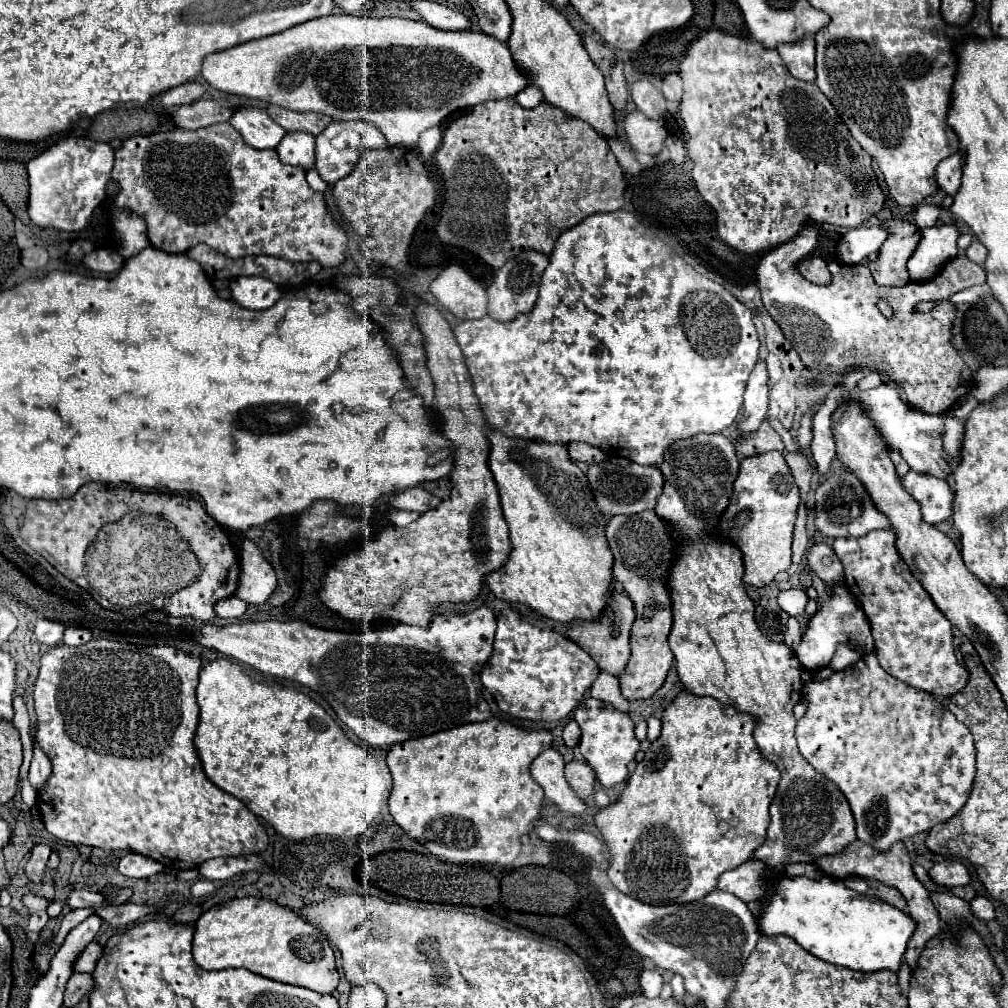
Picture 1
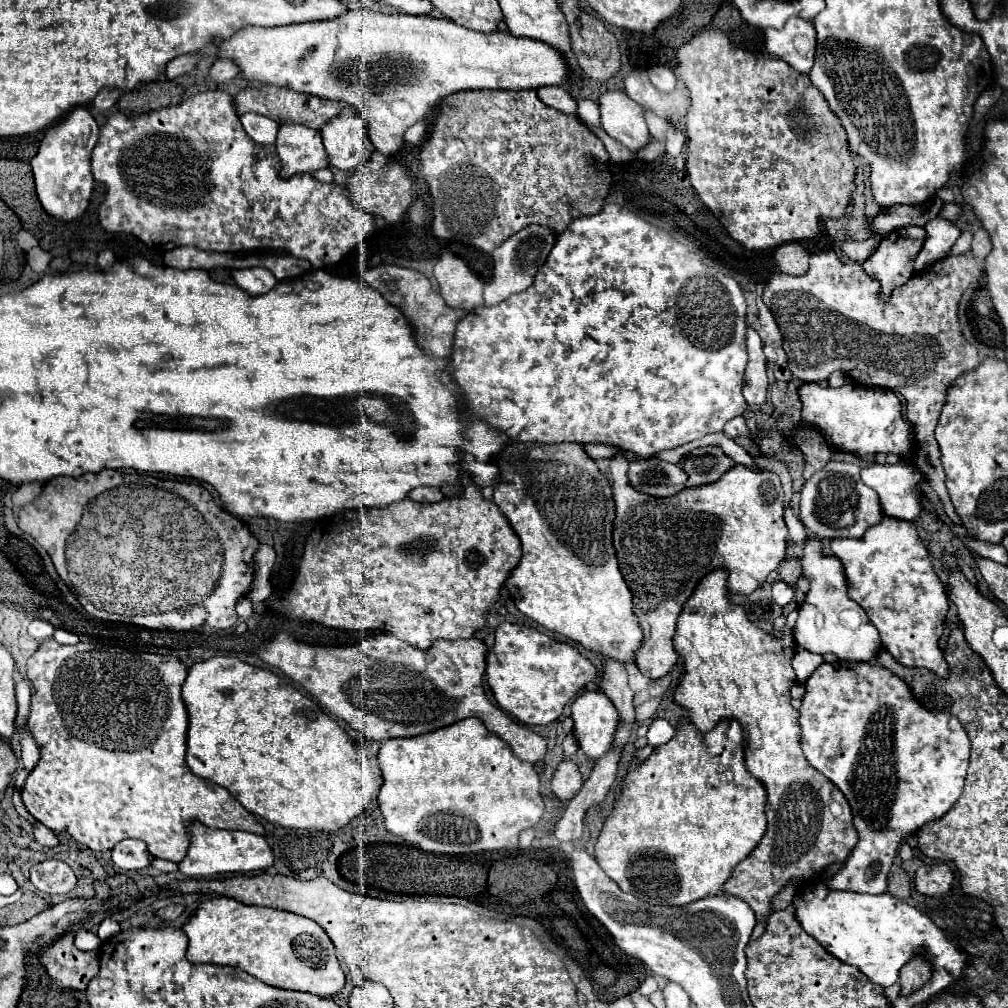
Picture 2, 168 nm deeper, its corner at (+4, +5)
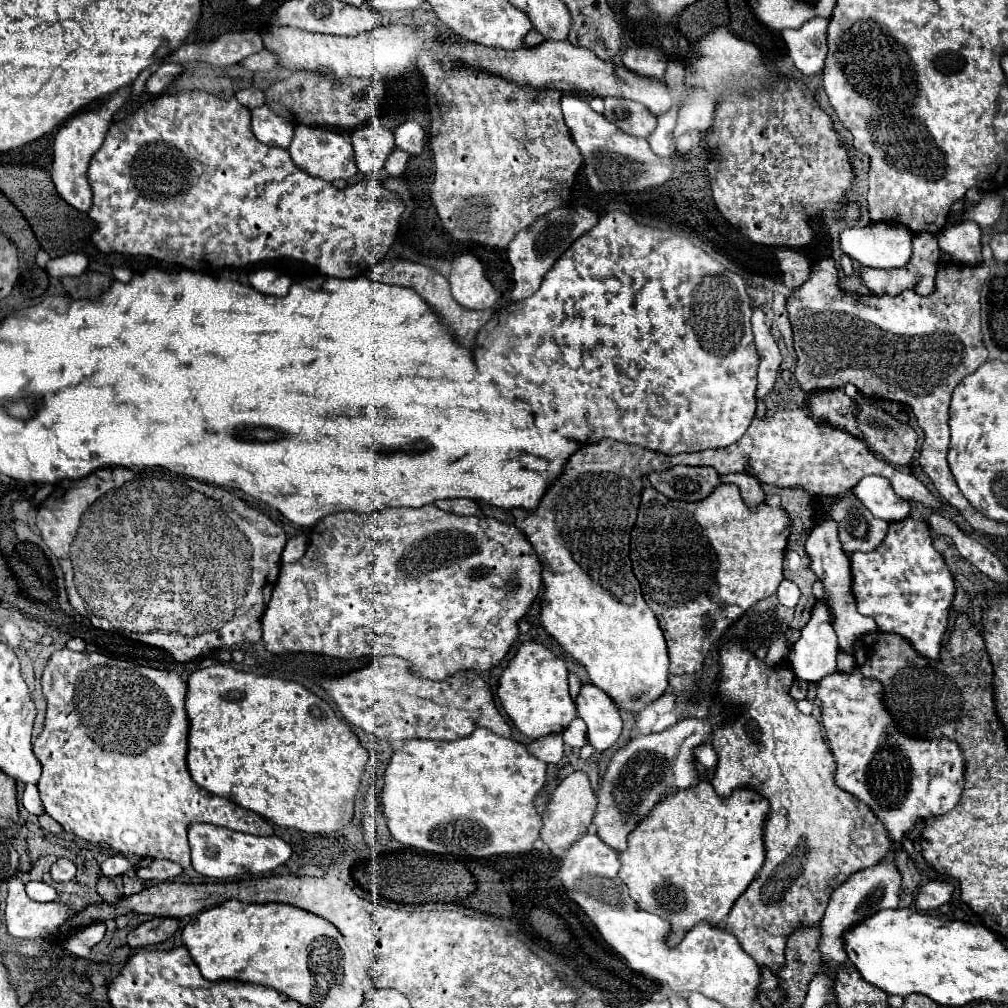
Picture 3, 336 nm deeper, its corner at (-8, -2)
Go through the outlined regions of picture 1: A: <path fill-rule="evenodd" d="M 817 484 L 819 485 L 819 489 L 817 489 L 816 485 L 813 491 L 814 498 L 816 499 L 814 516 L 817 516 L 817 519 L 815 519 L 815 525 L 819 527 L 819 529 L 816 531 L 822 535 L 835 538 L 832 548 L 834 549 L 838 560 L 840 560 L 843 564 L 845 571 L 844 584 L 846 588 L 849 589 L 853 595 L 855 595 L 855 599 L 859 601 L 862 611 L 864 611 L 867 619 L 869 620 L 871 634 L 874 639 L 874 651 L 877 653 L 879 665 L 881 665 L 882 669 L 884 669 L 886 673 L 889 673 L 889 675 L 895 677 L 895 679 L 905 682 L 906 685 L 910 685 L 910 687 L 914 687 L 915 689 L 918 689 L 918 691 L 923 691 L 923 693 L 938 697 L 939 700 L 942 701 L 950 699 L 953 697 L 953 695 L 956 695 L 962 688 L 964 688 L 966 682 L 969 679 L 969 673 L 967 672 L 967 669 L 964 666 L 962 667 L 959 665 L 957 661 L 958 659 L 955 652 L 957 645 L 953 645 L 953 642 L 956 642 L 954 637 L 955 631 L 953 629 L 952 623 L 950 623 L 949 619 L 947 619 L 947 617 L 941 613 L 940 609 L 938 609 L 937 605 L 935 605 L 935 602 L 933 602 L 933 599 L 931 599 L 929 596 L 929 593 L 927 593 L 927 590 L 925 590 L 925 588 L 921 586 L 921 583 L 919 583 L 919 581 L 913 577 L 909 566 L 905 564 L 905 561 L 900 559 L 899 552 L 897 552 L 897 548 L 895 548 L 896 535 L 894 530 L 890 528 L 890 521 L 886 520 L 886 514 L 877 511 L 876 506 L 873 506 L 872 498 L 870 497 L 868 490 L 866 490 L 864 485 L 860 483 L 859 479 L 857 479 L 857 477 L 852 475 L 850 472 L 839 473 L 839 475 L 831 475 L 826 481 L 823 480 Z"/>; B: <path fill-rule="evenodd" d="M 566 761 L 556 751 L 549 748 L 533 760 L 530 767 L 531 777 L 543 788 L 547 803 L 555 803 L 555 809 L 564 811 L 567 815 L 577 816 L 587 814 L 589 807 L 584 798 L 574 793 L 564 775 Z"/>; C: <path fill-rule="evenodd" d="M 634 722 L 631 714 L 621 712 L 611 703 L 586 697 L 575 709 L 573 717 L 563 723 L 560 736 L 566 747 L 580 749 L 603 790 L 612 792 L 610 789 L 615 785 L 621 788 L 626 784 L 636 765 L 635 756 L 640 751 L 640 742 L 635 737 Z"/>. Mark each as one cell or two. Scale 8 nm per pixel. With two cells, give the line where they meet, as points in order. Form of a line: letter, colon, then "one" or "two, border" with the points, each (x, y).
A: two, border (889, 528), (872, 530), (857, 537), (839, 536), (835, 538)
B: one
C: two, border (573, 716), (580, 730), (578, 746)

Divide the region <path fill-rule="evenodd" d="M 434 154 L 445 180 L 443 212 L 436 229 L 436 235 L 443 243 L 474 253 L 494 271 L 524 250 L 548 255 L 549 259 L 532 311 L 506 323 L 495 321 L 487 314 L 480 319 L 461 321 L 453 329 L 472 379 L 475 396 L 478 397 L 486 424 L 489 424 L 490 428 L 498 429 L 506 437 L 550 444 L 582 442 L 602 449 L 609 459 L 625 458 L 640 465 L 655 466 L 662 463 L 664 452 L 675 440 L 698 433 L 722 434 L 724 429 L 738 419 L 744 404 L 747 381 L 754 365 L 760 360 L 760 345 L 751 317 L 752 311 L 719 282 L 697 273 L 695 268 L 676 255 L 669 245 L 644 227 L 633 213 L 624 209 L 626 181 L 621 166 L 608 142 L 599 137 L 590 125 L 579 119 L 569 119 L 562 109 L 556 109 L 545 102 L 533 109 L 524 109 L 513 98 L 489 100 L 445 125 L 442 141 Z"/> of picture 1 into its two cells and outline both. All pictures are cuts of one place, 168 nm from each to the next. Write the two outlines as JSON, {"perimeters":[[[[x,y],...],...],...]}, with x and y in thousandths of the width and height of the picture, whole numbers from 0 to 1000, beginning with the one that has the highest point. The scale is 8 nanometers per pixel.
{"perimeters":[[[[509,97],[485,99],[476,102],[465,108],[464,113],[454,116],[439,126],[438,140],[431,153],[435,167],[439,171],[439,178],[441,179],[441,199],[439,199],[439,210],[436,217],[436,223],[434,223],[433,233],[439,241],[470,251],[472,255],[480,259],[490,269],[496,267],[502,259],[520,248],[529,248],[532,251],[546,253],[557,231],[560,231],[563,227],[567,227],[568,224],[586,212],[615,209],[620,203],[619,188],[621,180],[616,165],[612,161],[610,153],[606,150],[603,141],[594,136],[582,122],[574,118],[564,118],[559,113],[558,108],[552,108],[552,106],[541,101],[532,104],[529,108],[516,106]]],[[[615,207],[604,211],[589,211],[563,227],[553,236],[545,262],[539,269],[535,292],[528,309],[519,311],[509,318],[496,320],[486,313],[476,316],[457,318],[449,331],[453,336],[462,366],[466,370],[471,393],[486,425],[494,426],[502,434],[516,435],[546,440],[577,438],[597,445],[603,454],[620,454],[640,462],[657,459],[659,448],[670,437],[692,430],[716,431],[732,416],[738,401],[738,389],[744,371],[753,355],[753,336],[743,306],[729,296],[717,283],[700,273],[691,271],[664,243],[645,230],[624,209]]]]}

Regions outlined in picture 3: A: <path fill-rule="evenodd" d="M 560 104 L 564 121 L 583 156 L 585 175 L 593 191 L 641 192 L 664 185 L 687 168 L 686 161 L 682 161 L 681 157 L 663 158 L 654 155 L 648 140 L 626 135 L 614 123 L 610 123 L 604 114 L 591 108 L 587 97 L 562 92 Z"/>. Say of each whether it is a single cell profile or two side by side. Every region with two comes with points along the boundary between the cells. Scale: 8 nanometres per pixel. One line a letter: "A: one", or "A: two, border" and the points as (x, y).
A: one

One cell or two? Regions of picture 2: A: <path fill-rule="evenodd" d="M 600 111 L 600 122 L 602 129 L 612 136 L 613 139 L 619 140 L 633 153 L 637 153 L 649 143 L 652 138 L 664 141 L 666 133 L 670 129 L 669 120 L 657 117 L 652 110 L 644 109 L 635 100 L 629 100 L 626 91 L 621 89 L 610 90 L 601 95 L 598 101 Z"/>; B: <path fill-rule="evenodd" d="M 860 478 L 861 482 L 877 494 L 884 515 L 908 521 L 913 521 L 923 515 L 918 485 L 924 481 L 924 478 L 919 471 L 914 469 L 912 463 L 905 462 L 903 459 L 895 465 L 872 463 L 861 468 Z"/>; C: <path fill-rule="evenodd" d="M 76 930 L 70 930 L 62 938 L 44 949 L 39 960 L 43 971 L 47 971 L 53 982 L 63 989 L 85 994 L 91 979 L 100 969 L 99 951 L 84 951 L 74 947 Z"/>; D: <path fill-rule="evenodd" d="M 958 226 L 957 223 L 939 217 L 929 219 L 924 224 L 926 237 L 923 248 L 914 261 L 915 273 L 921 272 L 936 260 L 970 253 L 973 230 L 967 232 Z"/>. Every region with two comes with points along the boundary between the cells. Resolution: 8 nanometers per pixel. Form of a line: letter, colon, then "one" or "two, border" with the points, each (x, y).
A: two, border (644, 109), (644, 120), (652, 137)
B: one
C: one
D: two, border (963, 229), (950, 247), (946, 254), (947, 256)

